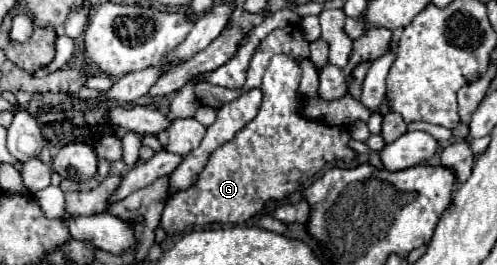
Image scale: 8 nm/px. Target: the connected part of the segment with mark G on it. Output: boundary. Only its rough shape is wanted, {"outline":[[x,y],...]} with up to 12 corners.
{"outline":[[271,59],[257,117],[165,203],[167,235],[245,223],[325,163],[345,127],[299,115],[301,69]]}

